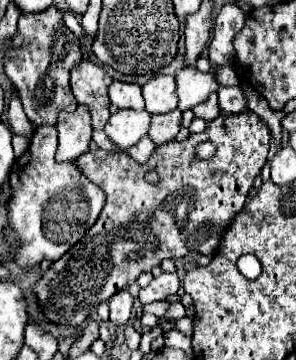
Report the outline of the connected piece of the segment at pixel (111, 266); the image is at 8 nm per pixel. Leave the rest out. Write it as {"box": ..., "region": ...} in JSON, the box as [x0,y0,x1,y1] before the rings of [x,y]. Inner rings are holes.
{"box":[33,112,269,326],"region":[[[241,112],[221,114],[201,134],[191,134],[183,142],[173,140],[157,146],[145,164],[135,162],[127,152],[81,154],[75,160],[77,168],[107,194],[107,204],[83,240],[53,262],[33,286],[45,320],[57,326],[81,326],[93,308],[133,284],[141,272],[151,272],[165,258],[179,260],[191,252],[215,256],[221,234],[245,206],[253,180],[267,162],[269,142],[267,124],[253,112]],[[207,140],[217,146],[217,152],[211,160],[197,160],[195,146]],[[147,170],[159,172],[159,186],[143,180]],[[151,232],[155,240],[151,240]]]}

